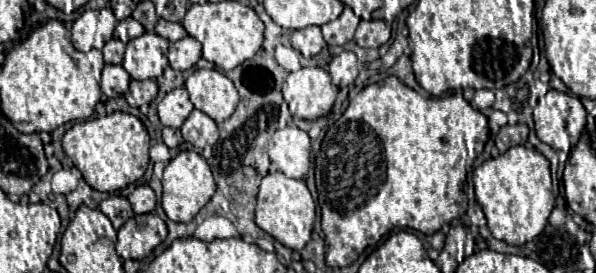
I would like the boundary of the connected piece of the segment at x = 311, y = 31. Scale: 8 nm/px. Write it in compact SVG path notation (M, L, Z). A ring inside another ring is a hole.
M308 26L302 30L294 30L290 36L290 44L294 50L302 52L304 58L312 58L324 48L326 42L324 42L318 26Z

